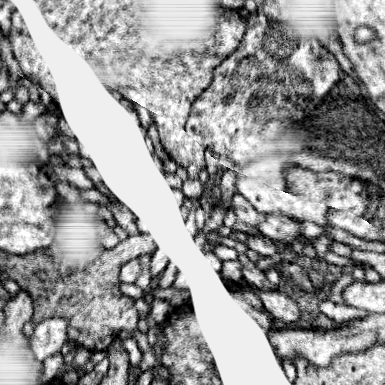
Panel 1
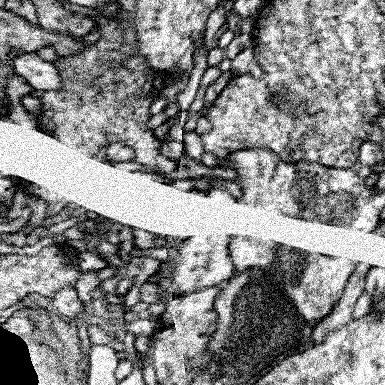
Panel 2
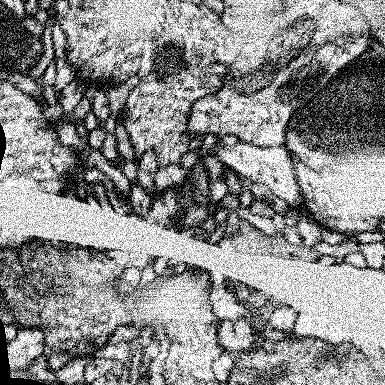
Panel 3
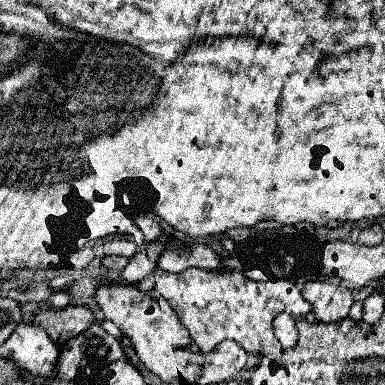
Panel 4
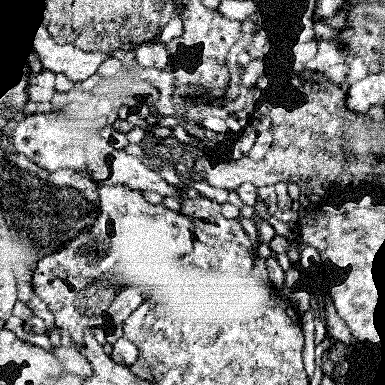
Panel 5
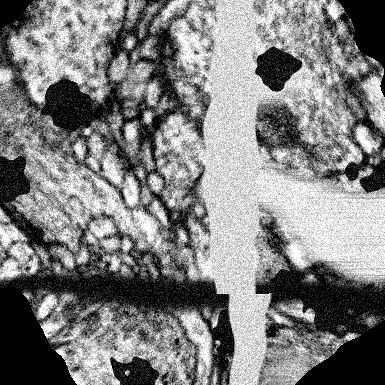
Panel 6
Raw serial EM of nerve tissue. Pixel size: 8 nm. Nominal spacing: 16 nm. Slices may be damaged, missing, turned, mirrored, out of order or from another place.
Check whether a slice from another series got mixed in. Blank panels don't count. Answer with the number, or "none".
4

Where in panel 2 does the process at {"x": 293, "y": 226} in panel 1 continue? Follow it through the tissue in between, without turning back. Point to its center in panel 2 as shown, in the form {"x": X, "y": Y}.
{"x": 148, "y": 291}

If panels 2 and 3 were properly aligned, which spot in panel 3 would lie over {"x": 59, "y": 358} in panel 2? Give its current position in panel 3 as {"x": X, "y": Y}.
{"x": 297, "y": 371}

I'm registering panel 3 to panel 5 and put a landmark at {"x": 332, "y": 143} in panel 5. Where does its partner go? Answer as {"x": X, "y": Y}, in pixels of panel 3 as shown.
{"x": 46, "y": 292}

